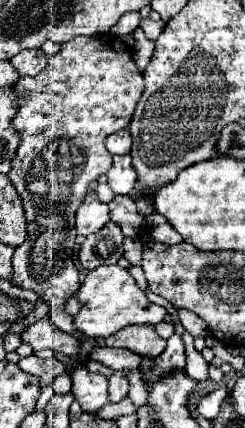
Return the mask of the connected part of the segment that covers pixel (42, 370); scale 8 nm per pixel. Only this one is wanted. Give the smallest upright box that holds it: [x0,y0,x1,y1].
[19,355,67,387]

